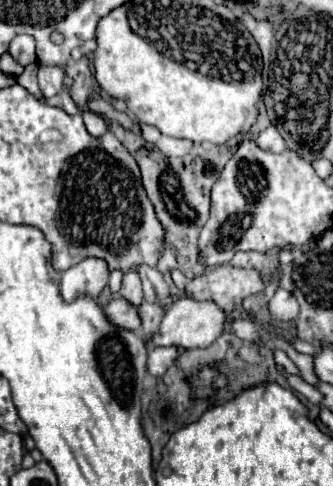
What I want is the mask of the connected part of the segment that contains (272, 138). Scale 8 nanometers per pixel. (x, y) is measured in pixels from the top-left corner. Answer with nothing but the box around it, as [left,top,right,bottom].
[256,126,286,152]

